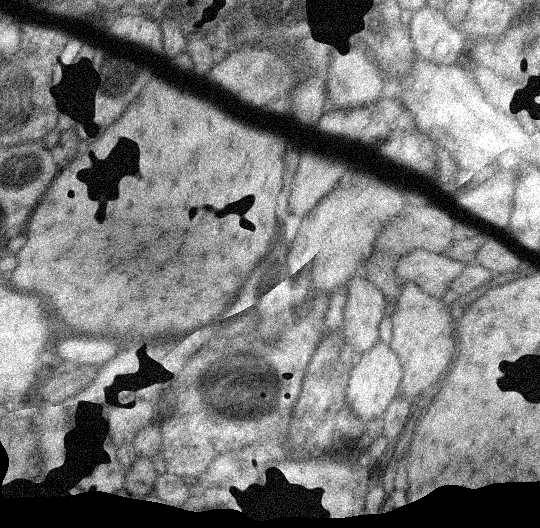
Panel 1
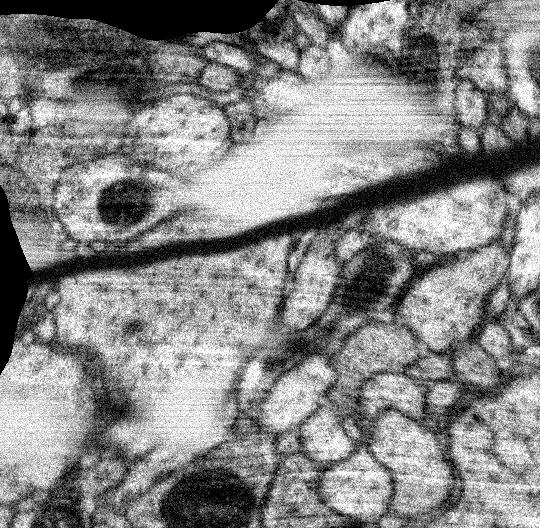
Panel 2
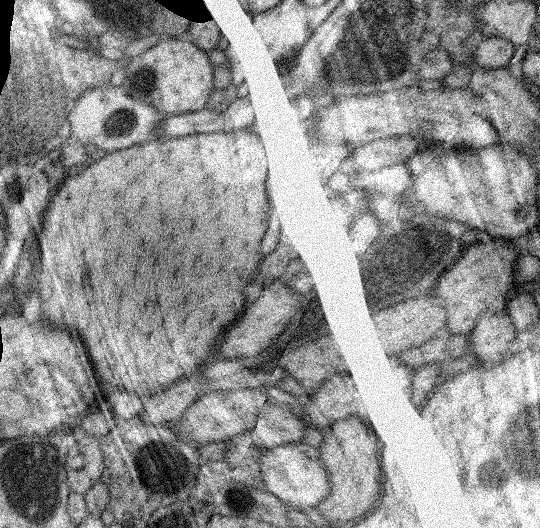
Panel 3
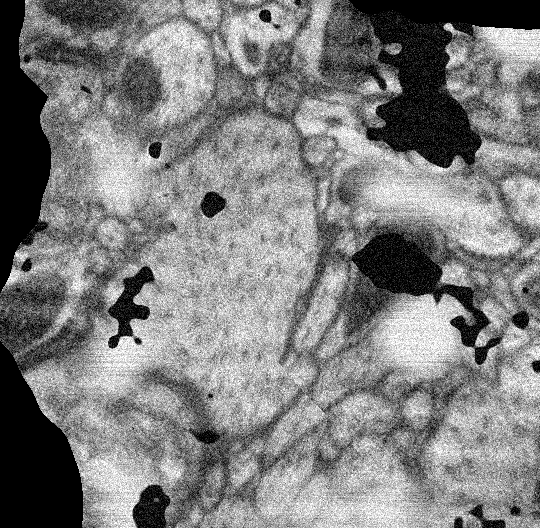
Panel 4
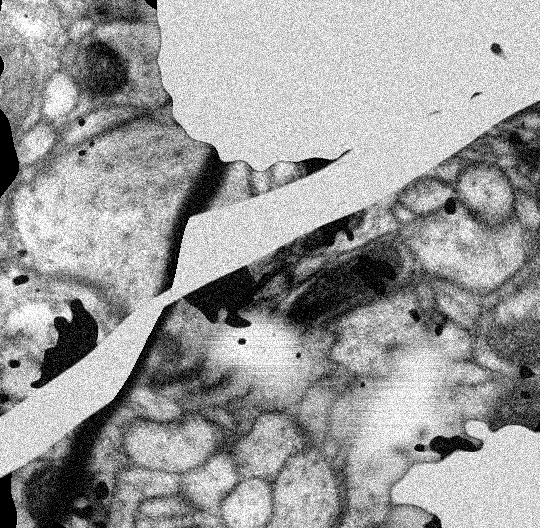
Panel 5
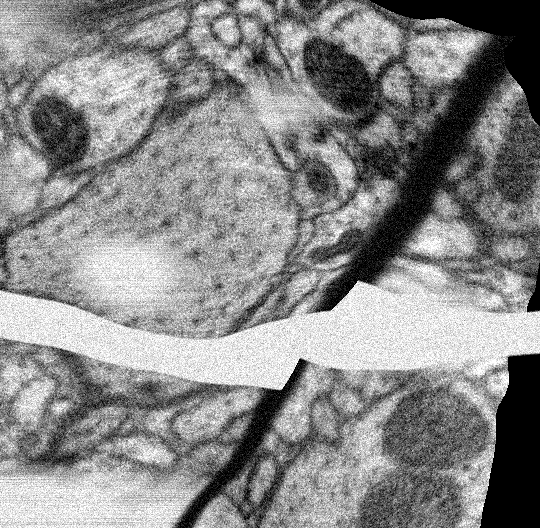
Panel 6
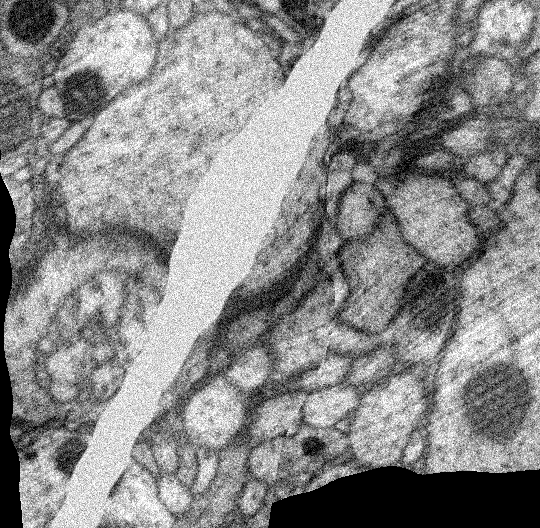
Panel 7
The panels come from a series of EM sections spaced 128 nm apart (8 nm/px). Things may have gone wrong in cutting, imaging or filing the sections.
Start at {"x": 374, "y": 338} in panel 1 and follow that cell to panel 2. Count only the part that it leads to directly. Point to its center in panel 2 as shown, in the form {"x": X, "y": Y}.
{"x": 327, "y": 443}

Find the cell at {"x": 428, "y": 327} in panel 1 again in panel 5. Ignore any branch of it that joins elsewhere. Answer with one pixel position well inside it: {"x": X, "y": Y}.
{"x": 307, "y": 495}

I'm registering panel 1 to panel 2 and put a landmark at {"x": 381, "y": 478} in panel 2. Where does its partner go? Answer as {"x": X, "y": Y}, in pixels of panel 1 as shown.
{"x": 381, "y": 375}

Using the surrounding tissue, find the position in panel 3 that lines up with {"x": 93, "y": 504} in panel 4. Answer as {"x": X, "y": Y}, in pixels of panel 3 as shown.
{"x": 25, "y": 429}

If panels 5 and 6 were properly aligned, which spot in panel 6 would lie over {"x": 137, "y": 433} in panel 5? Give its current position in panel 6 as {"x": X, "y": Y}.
{"x": 100, "y": 475}

